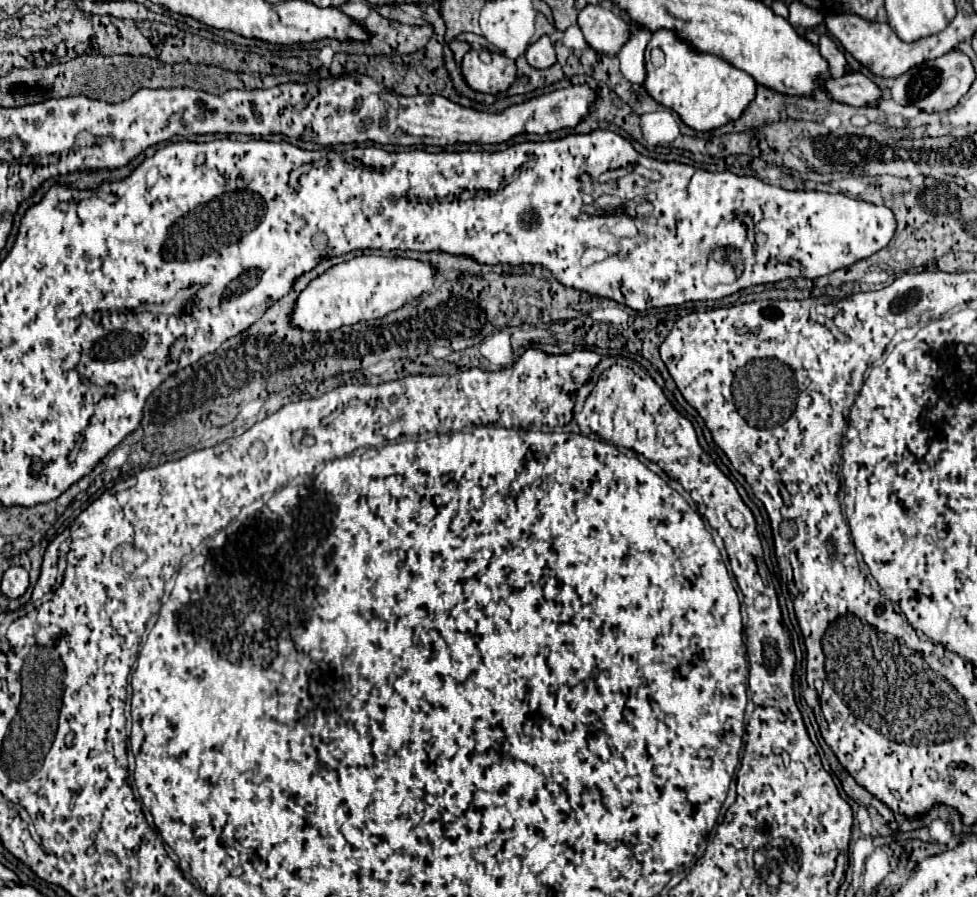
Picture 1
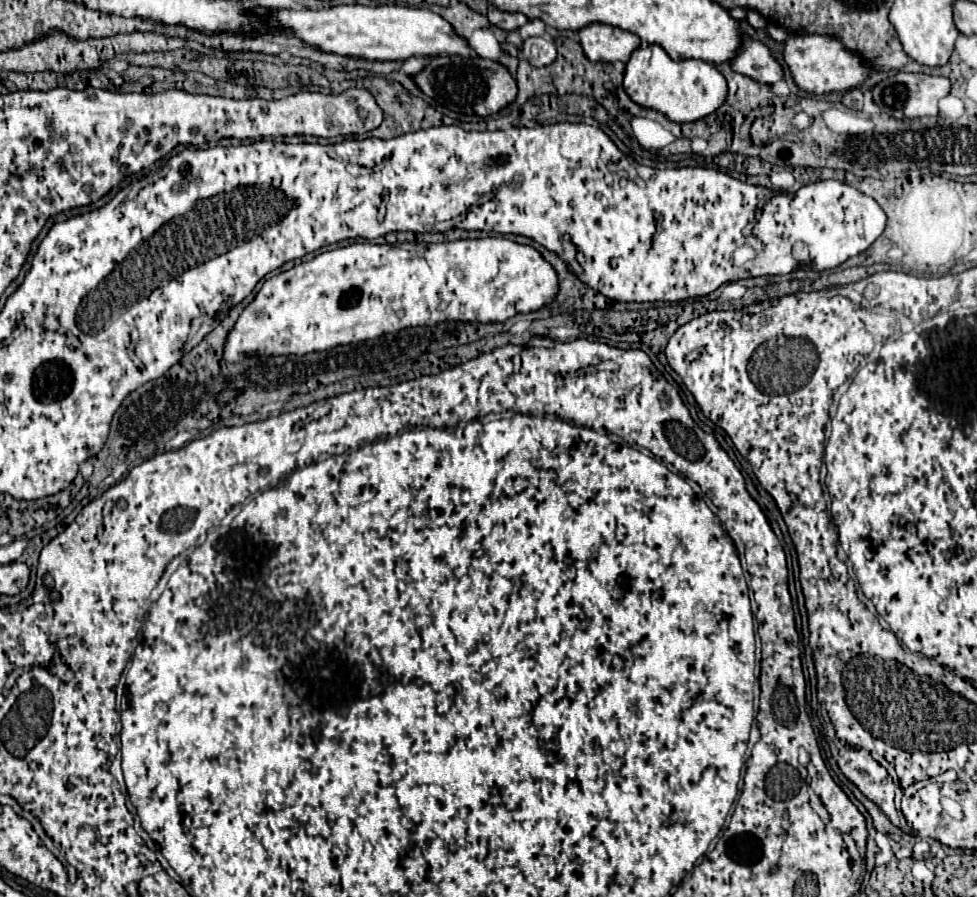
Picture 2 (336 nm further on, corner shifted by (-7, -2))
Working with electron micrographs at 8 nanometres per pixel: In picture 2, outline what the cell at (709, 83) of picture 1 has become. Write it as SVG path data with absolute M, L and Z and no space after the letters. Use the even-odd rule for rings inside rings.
M652 44L646 48L636 48L626 62L624 70L624 92L638 106L662 112L668 120L684 124L704 118L718 110L726 98L728 84L726 78L704 60L672 60L660 46Z

